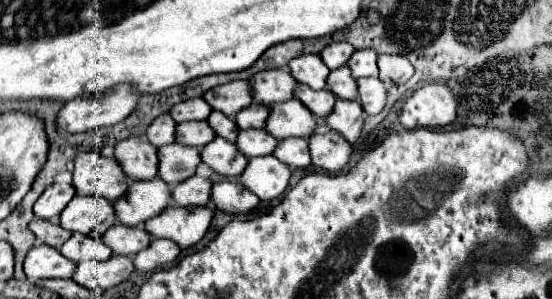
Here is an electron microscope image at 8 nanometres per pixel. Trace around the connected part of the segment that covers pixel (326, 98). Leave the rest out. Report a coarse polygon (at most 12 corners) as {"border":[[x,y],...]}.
{"border":[[297,84],[295,96],[315,114],[327,116],[335,106],[331,90]]}

